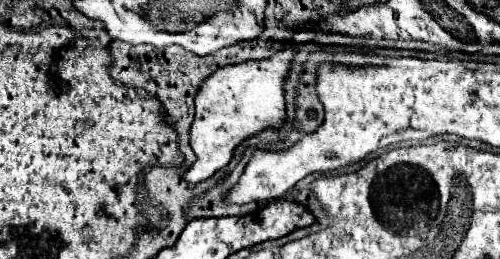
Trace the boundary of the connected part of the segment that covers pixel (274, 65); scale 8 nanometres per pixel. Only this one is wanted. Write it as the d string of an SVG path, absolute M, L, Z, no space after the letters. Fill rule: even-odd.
M285 48L265 60L247 60L241 64L223 66L217 72L213 72L207 80L203 80L199 92L195 94L195 120L191 124L189 138L189 144L197 160L183 174L183 180L195 184L209 178L219 168L229 164L233 148L241 144L247 136L257 134L267 126L281 126L281 122L285 120L283 78L287 76L291 56L291 50ZM265 84L269 84L269 114L253 114L255 110L249 108L253 108L253 98L259 90L265 90Z

